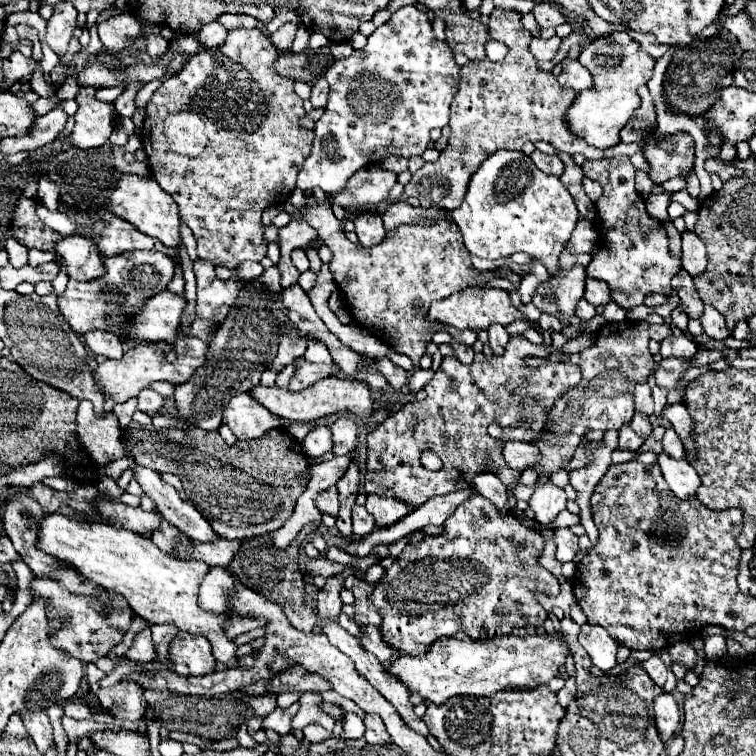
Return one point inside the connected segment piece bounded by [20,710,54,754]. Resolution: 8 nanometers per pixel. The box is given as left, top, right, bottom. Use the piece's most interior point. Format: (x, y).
(38, 725)

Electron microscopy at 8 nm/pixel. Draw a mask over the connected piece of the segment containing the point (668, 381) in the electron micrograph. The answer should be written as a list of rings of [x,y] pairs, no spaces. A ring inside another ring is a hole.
[[[664,358],[658,366],[658,370],[654,372],[656,384],[666,390],[672,390],[678,386],[678,380],[682,378],[682,374],[686,370],[688,370],[688,364],[684,358]]]

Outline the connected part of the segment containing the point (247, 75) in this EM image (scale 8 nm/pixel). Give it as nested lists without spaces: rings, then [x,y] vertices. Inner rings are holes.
[[[236,28],[236,30],[230,30],[228,36],[226,36],[226,42],[222,46],[218,46],[218,50],[208,48],[208,50],[202,50],[202,54],[194,54],[194,58],[188,60],[188,64],[184,66],[182,72],[168,78],[152,94],[152,98],[148,102],[148,108],[146,108],[148,118],[144,120],[142,130],[140,130],[140,142],[142,142],[144,152],[146,152],[152,178],[160,184],[160,188],[164,192],[168,192],[176,200],[176,204],[180,208],[182,222],[194,232],[194,238],[196,238],[196,244],[198,244],[198,258],[212,260],[216,266],[226,266],[226,268],[232,268],[232,270],[238,268],[246,260],[260,262],[266,256],[266,242],[264,242],[264,236],[262,236],[264,226],[260,222],[262,212],[266,208],[270,208],[270,206],[284,204],[290,198],[290,194],[296,188],[296,176],[302,170],[304,160],[310,154],[312,140],[314,140],[314,132],[302,128],[300,122],[298,122],[306,114],[304,108],[302,108],[302,98],[294,92],[294,82],[292,80],[288,80],[288,78],[274,72],[274,68],[272,68],[274,58],[278,58],[278,48],[270,42],[270,38],[266,36],[264,30],[260,30],[260,28],[252,28],[252,30]]]

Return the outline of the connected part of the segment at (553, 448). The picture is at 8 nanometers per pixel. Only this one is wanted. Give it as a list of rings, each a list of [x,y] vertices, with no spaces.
[[[608,322],[596,332],[594,346],[586,348],[580,354],[564,356],[554,352],[554,362],[568,360],[582,370],[582,380],[578,388],[562,394],[562,404],[554,404],[550,416],[546,418],[546,426],[534,446],[540,450],[540,460],[532,470],[536,474],[552,476],[562,470],[574,456],[576,446],[582,442],[586,430],[620,430],[634,416],[634,386],[636,382],[646,382],[652,374],[654,360],[648,352],[648,322]]]

